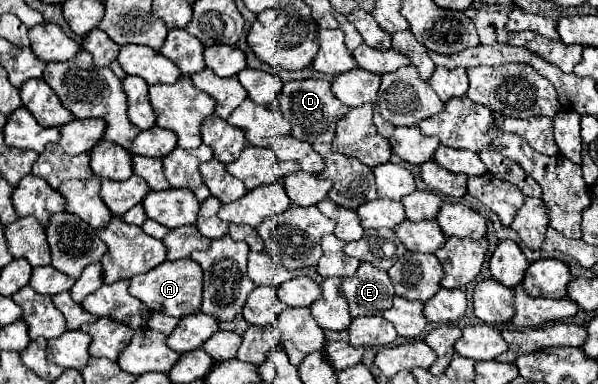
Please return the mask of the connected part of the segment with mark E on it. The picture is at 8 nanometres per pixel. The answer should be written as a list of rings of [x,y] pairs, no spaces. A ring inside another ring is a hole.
[[[361,263],[353,277],[343,279],[343,293],[349,301],[351,317],[381,315],[395,297],[389,275],[369,263]]]

